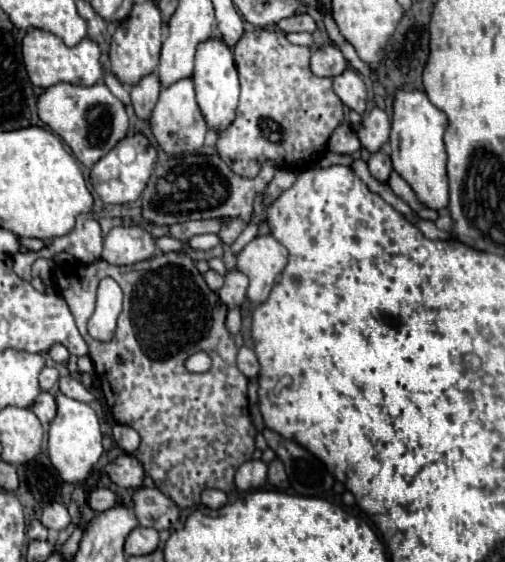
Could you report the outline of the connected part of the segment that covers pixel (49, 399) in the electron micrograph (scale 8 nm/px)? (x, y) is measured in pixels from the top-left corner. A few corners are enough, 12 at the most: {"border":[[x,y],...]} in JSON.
{"border":[[40,393],[32,411],[42,423],[56,417],[52,393]]}

